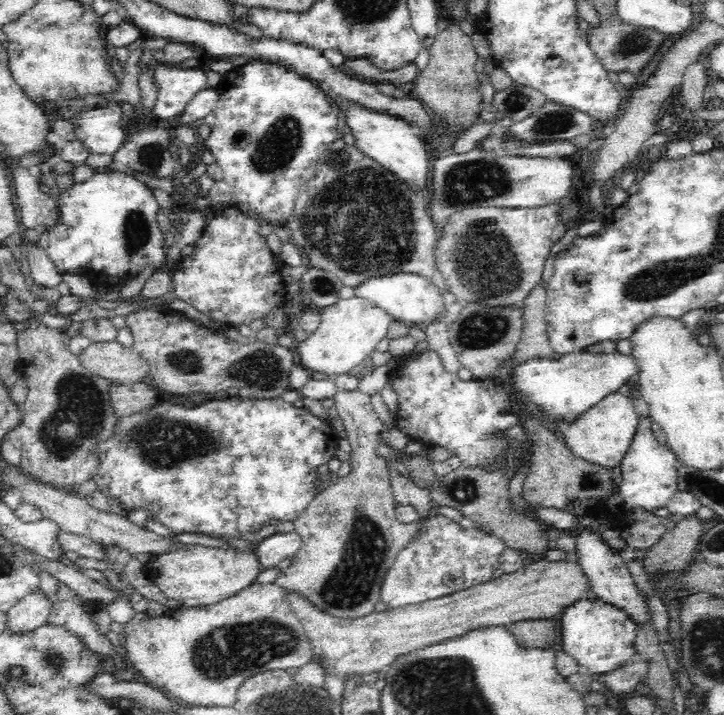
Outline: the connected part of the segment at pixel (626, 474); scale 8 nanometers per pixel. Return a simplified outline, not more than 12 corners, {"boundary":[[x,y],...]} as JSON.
{"boundary":[[642,418],[622,458],[622,506],[650,512],[680,492],[680,462]]}

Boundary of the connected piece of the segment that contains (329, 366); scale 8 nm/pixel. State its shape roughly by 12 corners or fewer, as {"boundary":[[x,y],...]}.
{"boundary":[[348,294],[322,308],[298,362],[326,376],[356,372],[394,318]]}

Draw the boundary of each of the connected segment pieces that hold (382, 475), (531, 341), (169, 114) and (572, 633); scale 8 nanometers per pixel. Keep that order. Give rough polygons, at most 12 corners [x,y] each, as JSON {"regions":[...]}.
{"regions":[[[354,388],[338,416],[352,472],[294,522],[278,588],[336,618],[374,612],[420,522],[398,524],[386,426]],[[542,284],[526,300],[514,362],[556,354],[546,336]],[[156,62],[156,120],[184,114],[206,90],[206,72]],[[602,598],[562,612],[564,652],[602,674],[636,658],[636,620]]]}

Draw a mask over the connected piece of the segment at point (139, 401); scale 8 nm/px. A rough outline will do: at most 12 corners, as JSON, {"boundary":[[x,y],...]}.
{"boundary":[[146,384],[110,388],[116,416],[156,406],[160,390]]}

